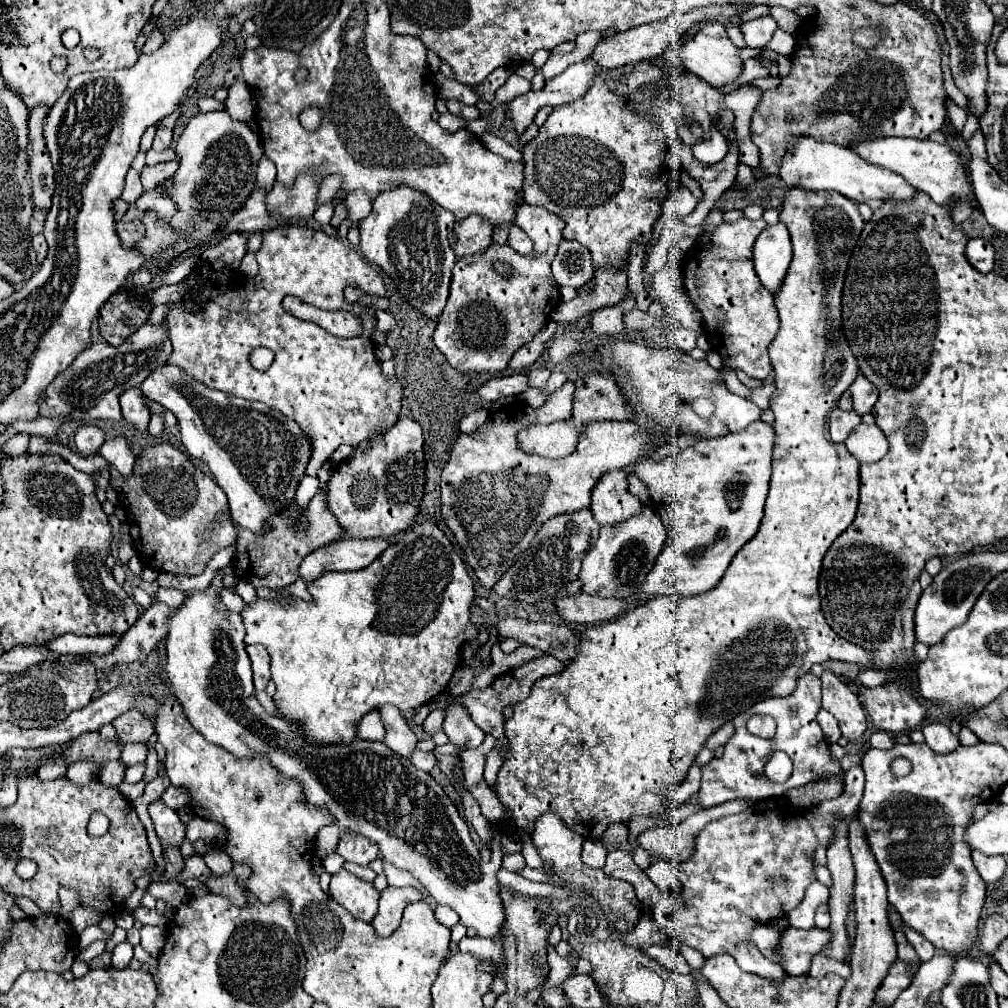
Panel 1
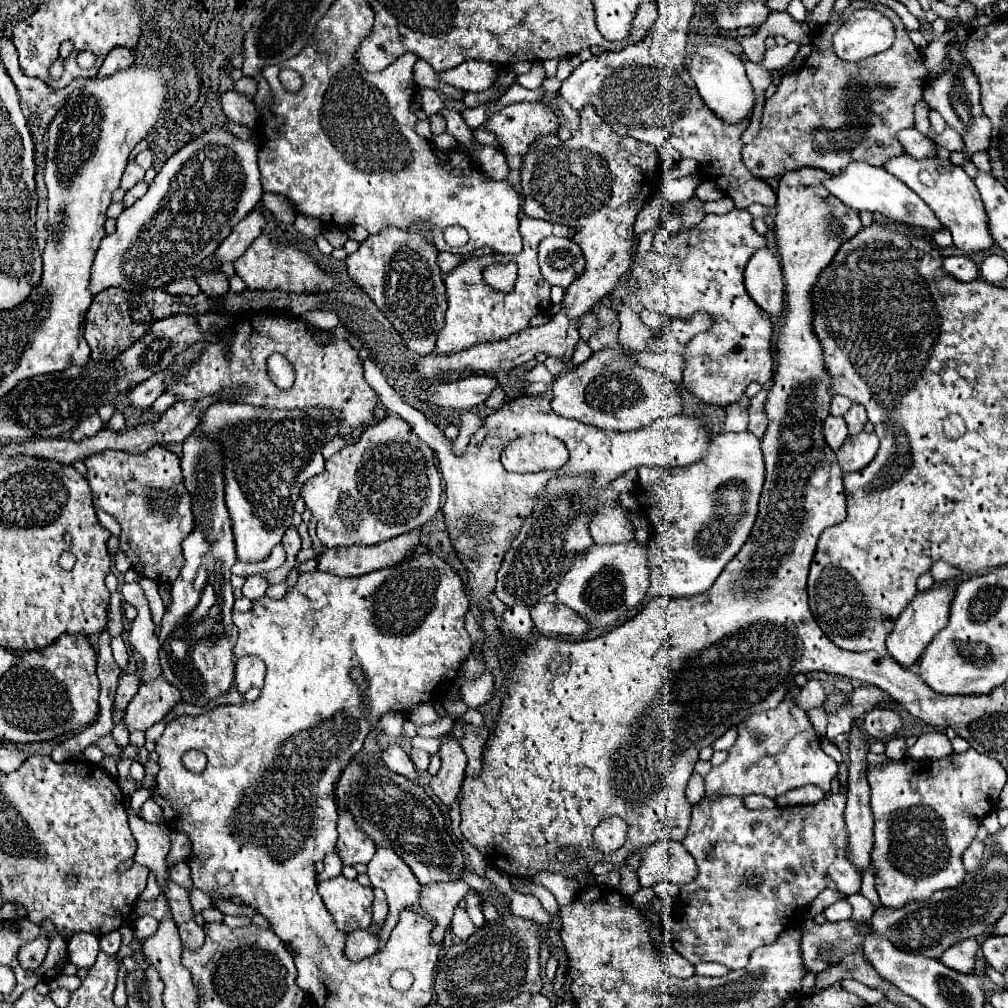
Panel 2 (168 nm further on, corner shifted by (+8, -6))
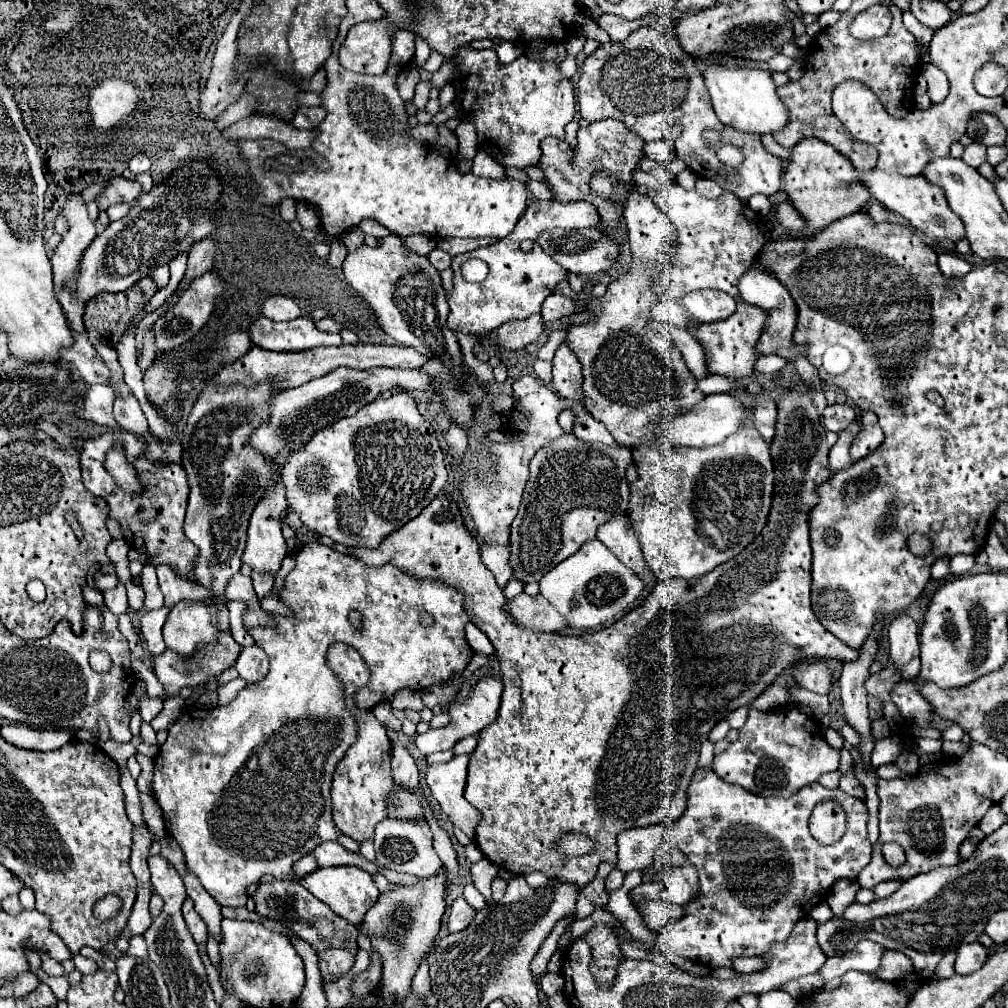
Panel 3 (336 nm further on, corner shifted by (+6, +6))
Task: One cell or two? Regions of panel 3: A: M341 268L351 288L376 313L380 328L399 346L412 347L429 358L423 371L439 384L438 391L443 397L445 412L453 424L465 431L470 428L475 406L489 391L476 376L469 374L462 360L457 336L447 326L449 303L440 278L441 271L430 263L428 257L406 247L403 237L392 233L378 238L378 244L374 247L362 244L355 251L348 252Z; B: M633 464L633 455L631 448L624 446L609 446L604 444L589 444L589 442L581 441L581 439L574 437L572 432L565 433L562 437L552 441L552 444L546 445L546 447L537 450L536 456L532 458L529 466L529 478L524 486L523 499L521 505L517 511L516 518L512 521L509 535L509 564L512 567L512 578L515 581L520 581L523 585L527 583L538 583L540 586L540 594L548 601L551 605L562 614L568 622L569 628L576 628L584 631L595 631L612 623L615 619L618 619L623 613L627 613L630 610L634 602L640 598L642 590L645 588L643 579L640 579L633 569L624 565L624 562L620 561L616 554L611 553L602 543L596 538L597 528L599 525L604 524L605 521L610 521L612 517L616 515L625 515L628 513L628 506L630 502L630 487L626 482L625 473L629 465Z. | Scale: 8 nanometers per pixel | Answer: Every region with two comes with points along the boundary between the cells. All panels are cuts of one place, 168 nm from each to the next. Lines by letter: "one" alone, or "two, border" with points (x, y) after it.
A: one
B: two, border (595, 538), (586, 540), (575, 552), (558, 562), (537, 582)

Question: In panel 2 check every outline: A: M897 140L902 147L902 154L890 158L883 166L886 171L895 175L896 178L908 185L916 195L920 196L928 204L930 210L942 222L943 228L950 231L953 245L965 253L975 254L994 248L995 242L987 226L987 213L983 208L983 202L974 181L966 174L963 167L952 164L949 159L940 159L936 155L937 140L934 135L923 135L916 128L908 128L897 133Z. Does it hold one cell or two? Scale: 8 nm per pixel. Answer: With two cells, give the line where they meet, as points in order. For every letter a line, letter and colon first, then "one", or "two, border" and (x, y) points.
A: two, border (902, 153), (917, 159), (935, 156)

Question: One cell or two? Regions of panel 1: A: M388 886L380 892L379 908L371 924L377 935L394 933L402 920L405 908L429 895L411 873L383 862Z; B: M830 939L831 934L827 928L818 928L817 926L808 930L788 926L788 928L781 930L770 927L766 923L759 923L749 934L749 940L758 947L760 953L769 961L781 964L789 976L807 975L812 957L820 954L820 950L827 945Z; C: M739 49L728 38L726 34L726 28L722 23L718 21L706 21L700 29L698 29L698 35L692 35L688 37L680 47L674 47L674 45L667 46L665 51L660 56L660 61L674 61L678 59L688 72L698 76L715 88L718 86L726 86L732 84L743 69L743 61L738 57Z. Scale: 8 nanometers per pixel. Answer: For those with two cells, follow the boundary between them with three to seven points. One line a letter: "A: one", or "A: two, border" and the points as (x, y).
A: two, border (388, 886), (411, 885), (423, 896)
B: two, border (781, 930), (777, 943), (774, 946), (774, 956), (779, 963)
C: one

